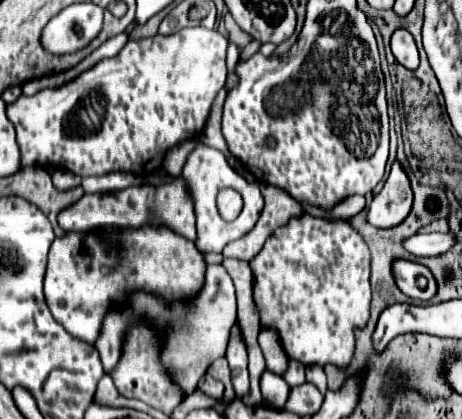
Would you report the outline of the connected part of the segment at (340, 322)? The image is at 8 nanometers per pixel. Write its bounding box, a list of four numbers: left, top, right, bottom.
[250,215,370,369]

